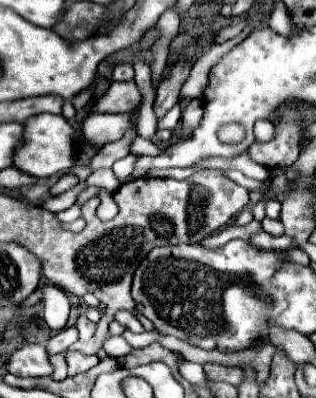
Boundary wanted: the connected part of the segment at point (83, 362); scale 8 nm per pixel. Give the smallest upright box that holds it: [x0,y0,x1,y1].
[66,352,100,376]

